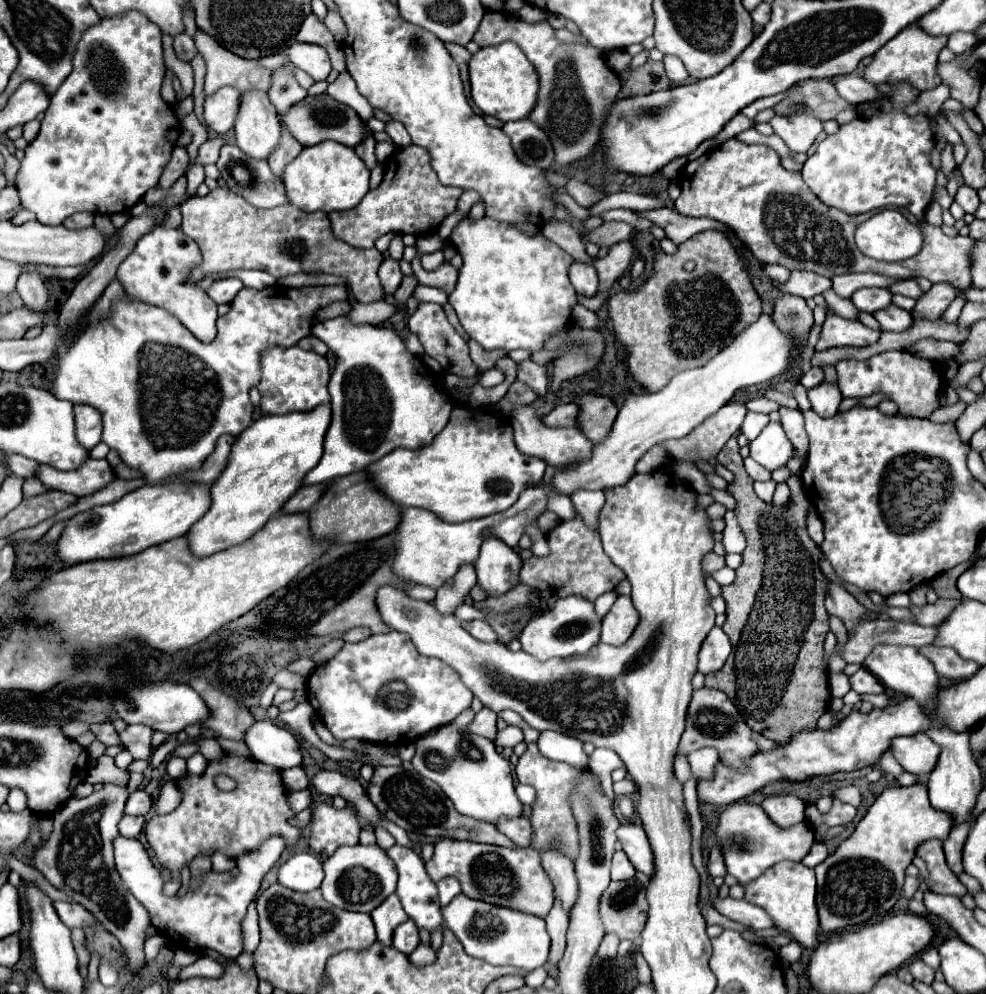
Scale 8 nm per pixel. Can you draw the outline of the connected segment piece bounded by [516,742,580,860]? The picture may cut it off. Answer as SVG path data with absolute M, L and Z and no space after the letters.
M534 742L528 744L526 752L520 756L520 760L516 764L516 778L518 778L520 784L530 784L532 788L536 788L536 802L532 806L532 816L530 816L530 822L532 822L532 828L534 828L532 848L536 848L536 850L556 848L572 860L578 856L576 820L574 820L572 810L568 806L568 794L574 790L572 780L578 774L580 774L578 768L574 768L570 764L544 758Z

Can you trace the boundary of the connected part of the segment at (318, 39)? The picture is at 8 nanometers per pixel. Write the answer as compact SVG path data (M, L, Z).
M310 14L310 16L302 22L302 28L300 28L300 32L296 34L296 40L298 40L298 42L310 42L310 44L322 46L322 48L328 52L334 70L342 72L342 70L346 68L346 64L344 64L344 52L342 52L340 44L334 40L334 36L330 34L330 30L328 30L314 14Z

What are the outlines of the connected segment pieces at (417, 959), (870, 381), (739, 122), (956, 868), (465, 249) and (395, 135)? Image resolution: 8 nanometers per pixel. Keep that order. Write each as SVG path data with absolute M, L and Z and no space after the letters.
M420 944L408 958L410 958L410 962L412 962L416 968L422 968L422 966L428 966L428 964L434 964L434 962L436 962L436 952L434 952L430 946Z
M906 350L882 352L864 362L840 360L836 364L836 372L838 372L838 388L844 398L862 398L862 396L872 396L876 392L882 392L898 404L902 414L918 416L918 418L926 418L936 408L940 408L938 396L944 388L944 378L940 374L938 364L926 358L920 358L916 354L910 354Z
M736 114L736 116L734 116L734 118L724 126L724 130L714 138L714 146L712 146L712 148L718 148L718 146L724 144L726 140L734 138L736 134L740 134L740 132L752 128L752 126L754 126L754 120L750 120L750 118L742 116L742 114Z
M964 824L964 826L954 826L950 836L944 840L944 854L946 854L946 864L948 868L960 876L964 872L962 868L962 848L964 848L964 842L966 842L966 836L970 832L970 824Z
M464 216L450 234L450 242L462 256L464 264L460 268L458 284L454 292L448 296L448 302L458 314L462 328L468 332L472 340L476 340L484 350L504 350L524 348L528 352L536 352L544 348L552 336L568 334L572 308L578 304L576 292L568 280L568 268L572 266L572 256L564 252L558 244L548 240L542 234L524 234L514 224L498 222L492 218L470 218Z
M388 120L388 122L386 122L386 134L388 134L388 136L392 138L392 142L394 142L396 146L400 146L400 148L412 144L406 128L404 128L398 120Z

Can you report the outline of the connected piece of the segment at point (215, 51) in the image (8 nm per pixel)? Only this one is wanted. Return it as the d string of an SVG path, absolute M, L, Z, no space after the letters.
M200 30L194 42L208 66L206 82L204 82L204 96L210 96L222 86L234 86L240 92L248 92L248 90L268 92L270 90L272 72L264 68L258 60L244 60L228 52L214 38L210 38L208 34Z

